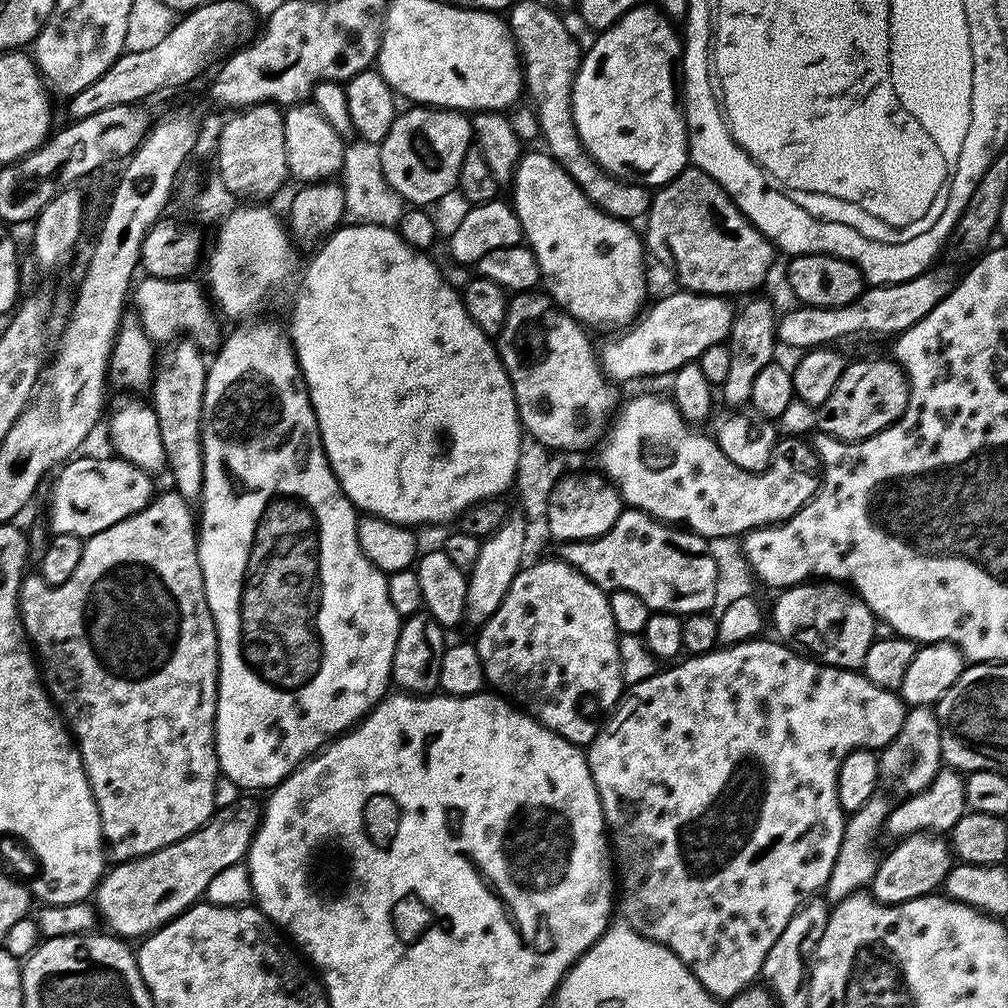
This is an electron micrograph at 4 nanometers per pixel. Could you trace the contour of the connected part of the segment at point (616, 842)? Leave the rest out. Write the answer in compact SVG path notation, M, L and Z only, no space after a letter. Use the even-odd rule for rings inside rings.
M755 638L742 641L740 644L717 646L711 652L707 652L701 656L688 656L681 659L679 662L665 667L668 668L665 672L663 670L657 670L652 677L635 681L621 695L619 704L612 709L607 719L601 723L599 732L596 733L596 737L593 738L592 743L587 745L586 748L588 769L594 778L594 786L600 795L600 805L602 806L602 814L604 815L604 827L610 837L611 847L614 849L614 864L618 869L618 912L619 915L620 912L624 915L621 916L623 923L629 924L635 932L642 934L648 940L653 940L669 948L695 974L698 982L702 982L704 989L721 1002L733 1000L737 994L744 992L757 983L762 966L766 962L766 954L770 954L770 946L774 946L774 942L778 942L778 934L782 934L782 930L786 930L786 922L790 922L790 918L800 909L801 904L805 903L813 894L819 893L816 892L819 888L820 891L827 889L830 870L834 870L834 862L838 858L838 850L844 841L846 813L840 807L838 798L836 797L836 783L838 782L838 770L842 766L842 758L846 758L846 754L850 754L859 748L884 749L898 734L898 730L902 730L902 722L904 721L906 711L904 701L900 699L895 691L876 685L874 682L867 680L859 671L846 668L830 668L827 664L809 660L807 656L801 656L799 652L793 652L783 642L777 642L775 639L772 639L773 641L762 639Z

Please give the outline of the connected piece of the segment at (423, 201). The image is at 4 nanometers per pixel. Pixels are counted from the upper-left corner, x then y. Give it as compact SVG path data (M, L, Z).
M412 106L409 109L396 116L390 133L380 144L382 170L391 190L401 195L407 203L414 206L430 206L457 187L462 158L474 142L472 121L459 109L435 109L431 106Z

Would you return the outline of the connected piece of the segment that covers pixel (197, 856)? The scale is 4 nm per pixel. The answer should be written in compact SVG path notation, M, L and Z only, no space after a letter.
M241 798L230 802L230 806L216 808L212 816L198 830L194 830L186 838L174 842L165 848L159 848L145 856L138 856L134 860L117 863L117 868L109 867L100 877L100 883L94 893L94 907L102 924L109 933L120 938L143 938L156 931L164 924L169 924L176 916L181 916L187 908L192 907L207 893L214 874L226 870L226 866L241 863L247 857L248 847L260 825L262 808L259 803Z

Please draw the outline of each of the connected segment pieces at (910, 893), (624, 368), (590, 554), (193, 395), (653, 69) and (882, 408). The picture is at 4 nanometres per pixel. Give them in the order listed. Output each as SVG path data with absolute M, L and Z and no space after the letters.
M925 830L897 839L893 844L896 845L877 863L870 885L871 896L880 904L894 905L933 895L943 885L954 863L949 841L943 835Z
M675 291L661 300L653 299L627 328L606 341L604 349L599 349L598 359L605 376L616 382L640 380L643 376L667 377L682 365L699 361L710 346L727 341L734 308L725 297Z
M625 507L614 522L614 526L610 526L606 534L596 536L593 540L570 540L561 543L559 548L559 559L565 560L571 568L578 570L586 578L590 578L590 582L604 589L605 593L630 590L638 594L642 602L646 602L649 610L677 614L706 612L711 609L714 602L718 572L710 556L708 540L697 536L691 530L657 520L656 517L648 516L636 508Z
M187 338L177 339L165 348L168 349L161 351L156 361L150 405L157 414L162 445L165 447L166 468L168 472L172 471L172 480L176 483L173 484L174 490L182 499L196 502L200 499L204 481L200 429L204 419L204 387L208 373L205 353Z
M642 2L634 10L622 14L618 22L614 22L609 28L603 29L600 36L592 44L592 49L583 53L580 69L572 83L572 113L574 122L578 126L580 140L586 146L586 150L592 157L604 167L611 176L619 176L622 180L631 180L635 183L656 190L661 186L669 184L677 174L689 167L690 157L688 154L688 127L684 121L684 106L682 103L682 80L678 73L682 68L682 36L676 33L677 25L669 20L659 8L651 3Z
M895 359L856 360L845 363L834 390L826 400L815 407L816 428L835 440L855 442L878 434L893 424L906 410L908 401L908 375Z

